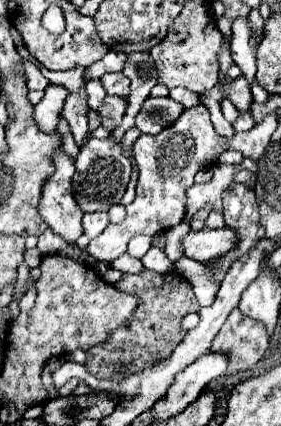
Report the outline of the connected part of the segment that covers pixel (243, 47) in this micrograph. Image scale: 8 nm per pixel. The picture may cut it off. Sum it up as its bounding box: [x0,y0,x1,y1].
[231,17,259,83]

